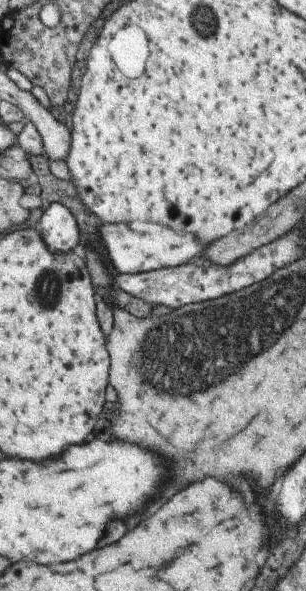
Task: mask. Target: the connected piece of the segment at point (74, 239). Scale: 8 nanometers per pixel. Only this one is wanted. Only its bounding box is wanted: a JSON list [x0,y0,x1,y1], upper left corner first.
[35,204,79,254]

